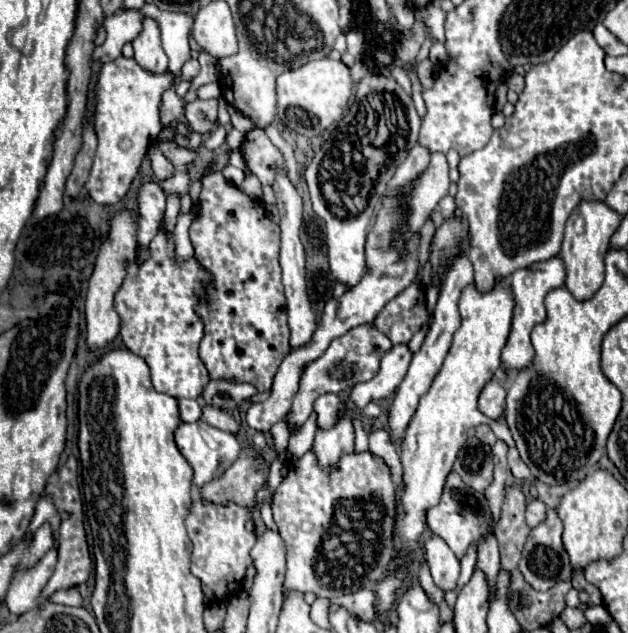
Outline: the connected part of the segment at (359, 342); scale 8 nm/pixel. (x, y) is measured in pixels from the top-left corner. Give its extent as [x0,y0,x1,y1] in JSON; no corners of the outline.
[288,324,392,428]

